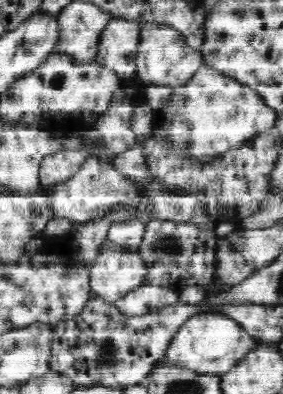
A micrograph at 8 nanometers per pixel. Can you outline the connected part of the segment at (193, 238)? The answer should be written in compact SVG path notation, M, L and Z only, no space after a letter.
M151 220L146 233L136 247L142 260L149 267L146 284L160 284L180 293L188 286L206 286L217 271L217 241L219 237L211 229L202 229L192 223L174 220Z

